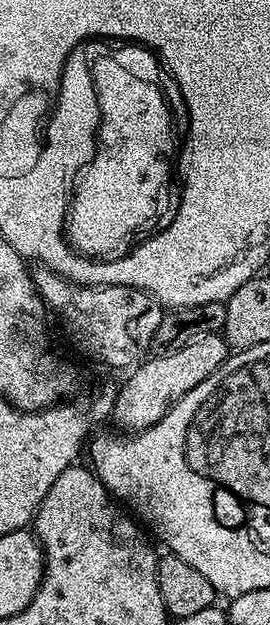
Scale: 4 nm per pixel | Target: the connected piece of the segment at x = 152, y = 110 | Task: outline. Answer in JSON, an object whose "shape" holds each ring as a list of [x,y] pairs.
{"shape":[[[138,43],[116,45],[119,45],[116,49],[107,49],[104,53],[92,52],[89,57],[99,104],[99,140],[95,146],[95,158],[80,171],[73,182],[75,190],[69,193],[65,226],[68,242],[78,252],[84,257],[105,261],[114,261],[116,257],[128,252],[129,246],[140,236],[138,233],[142,229],[154,230],[160,224],[159,216],[166,211],[167,204],[169,209],[173,201],[173,197],[167,194],[167,184],[171,181],[175,129],[171,126],[171,109],[159,86],[161,62],[152,50]]]}

